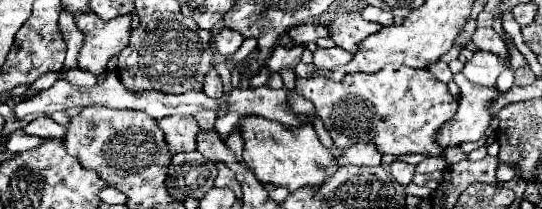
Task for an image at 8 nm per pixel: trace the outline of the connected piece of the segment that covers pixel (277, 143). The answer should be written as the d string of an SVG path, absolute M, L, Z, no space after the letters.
M241 116L235 130L243 138L243 160L255 172L257 180L273 182L275 186L287 186L291 192L299 186L319 186L331 172L337 170L333 154L321 144L315 128L311 124L303 126L283 126L277 120L267 120L263 116Z

